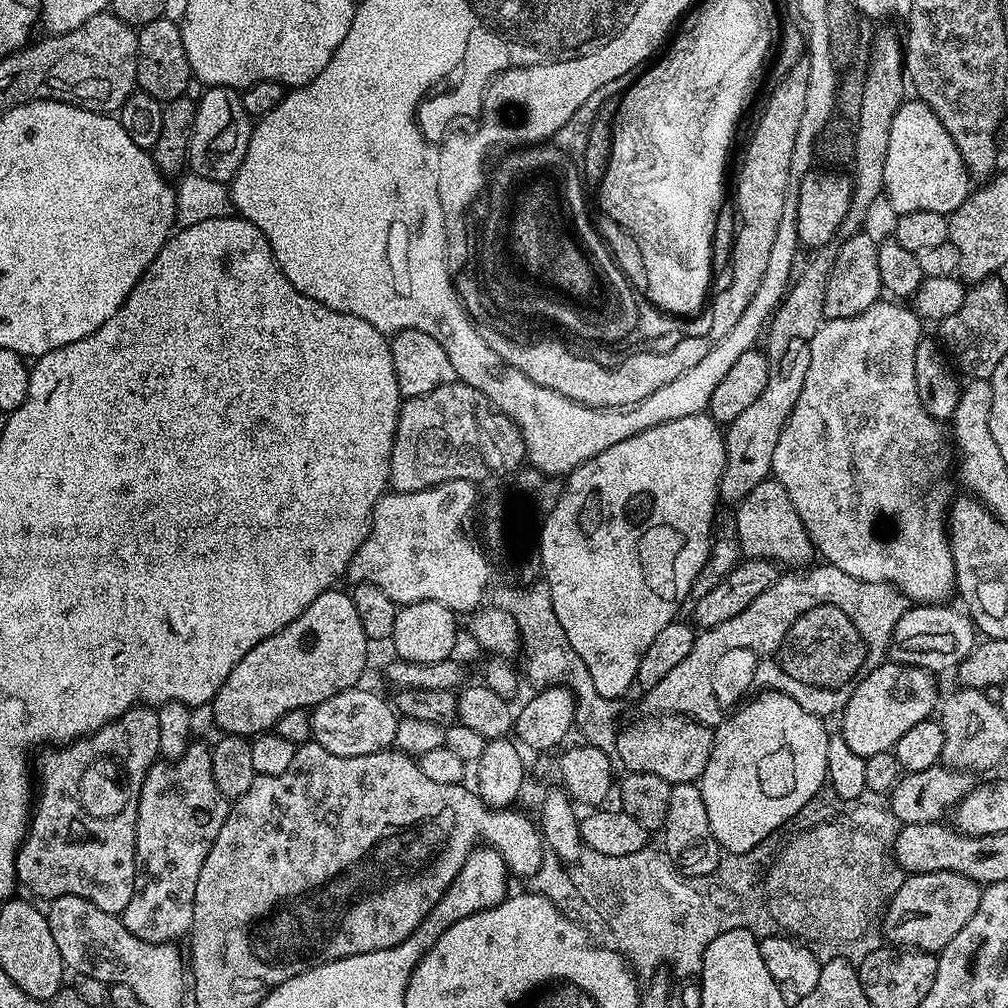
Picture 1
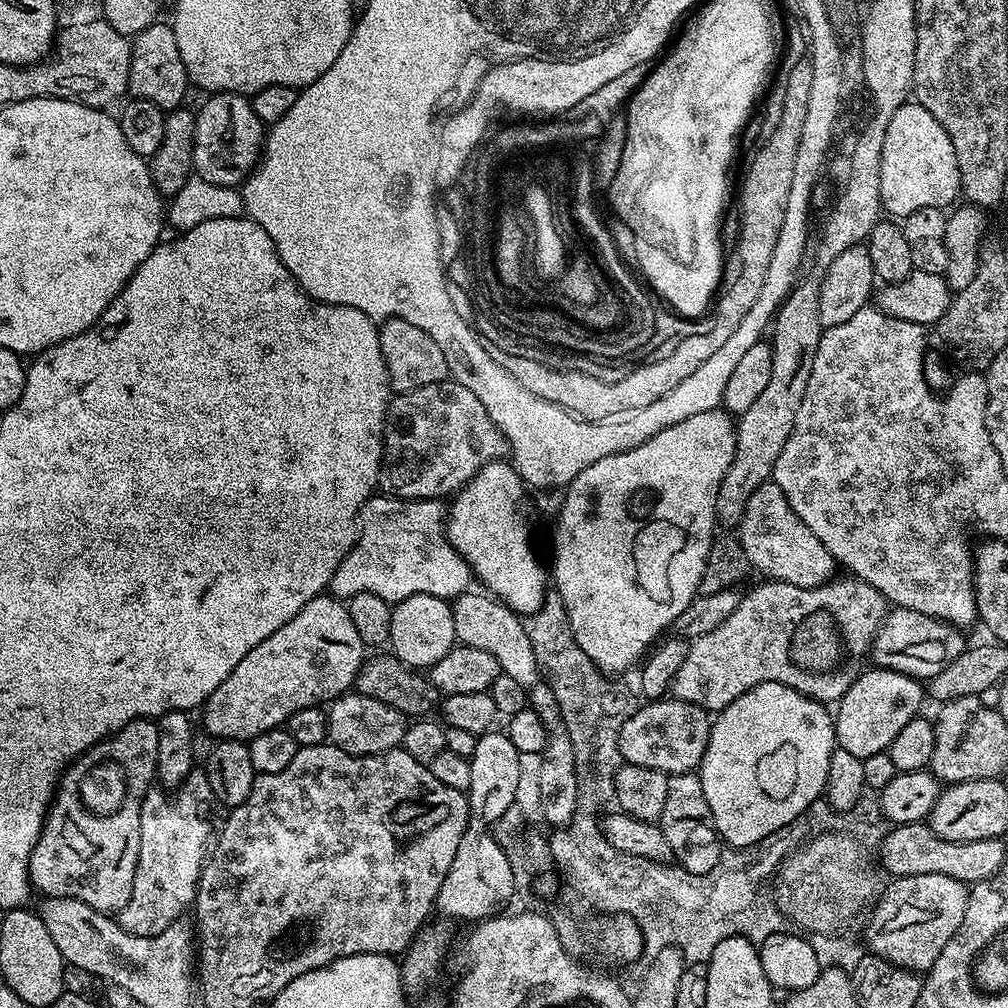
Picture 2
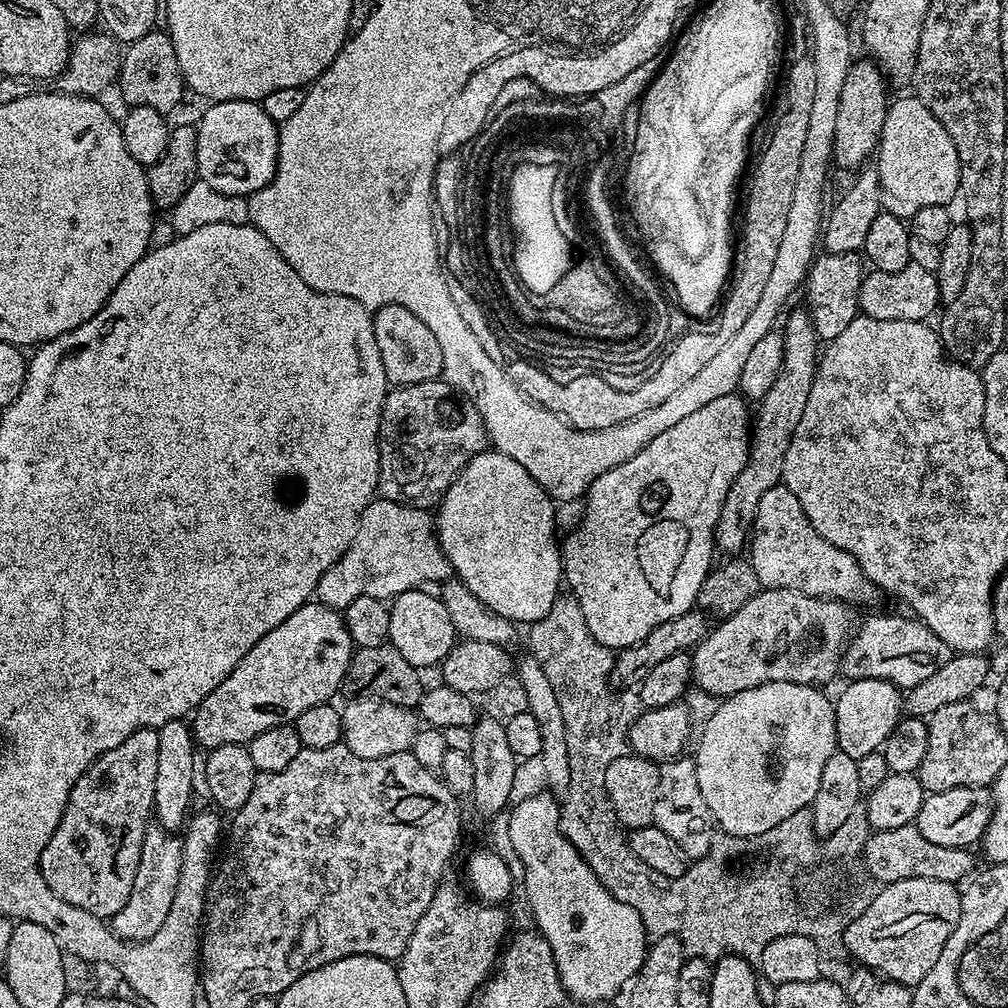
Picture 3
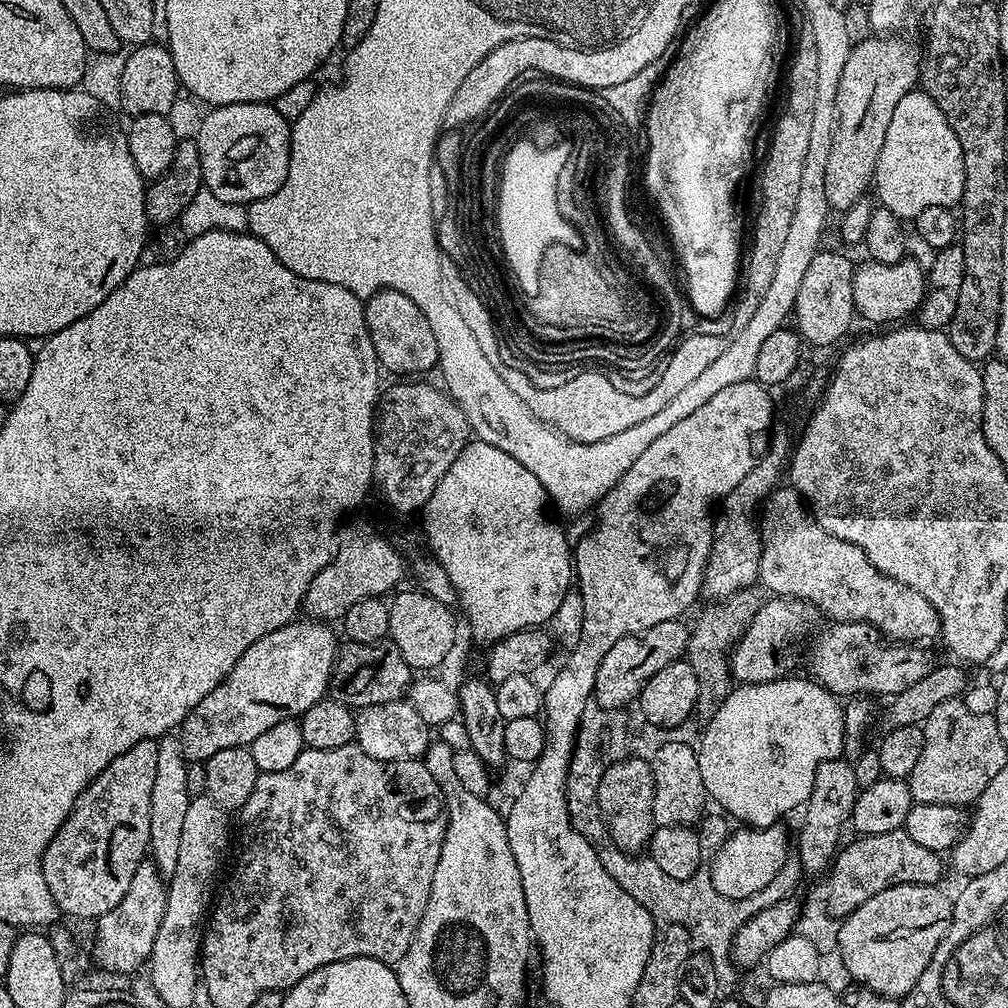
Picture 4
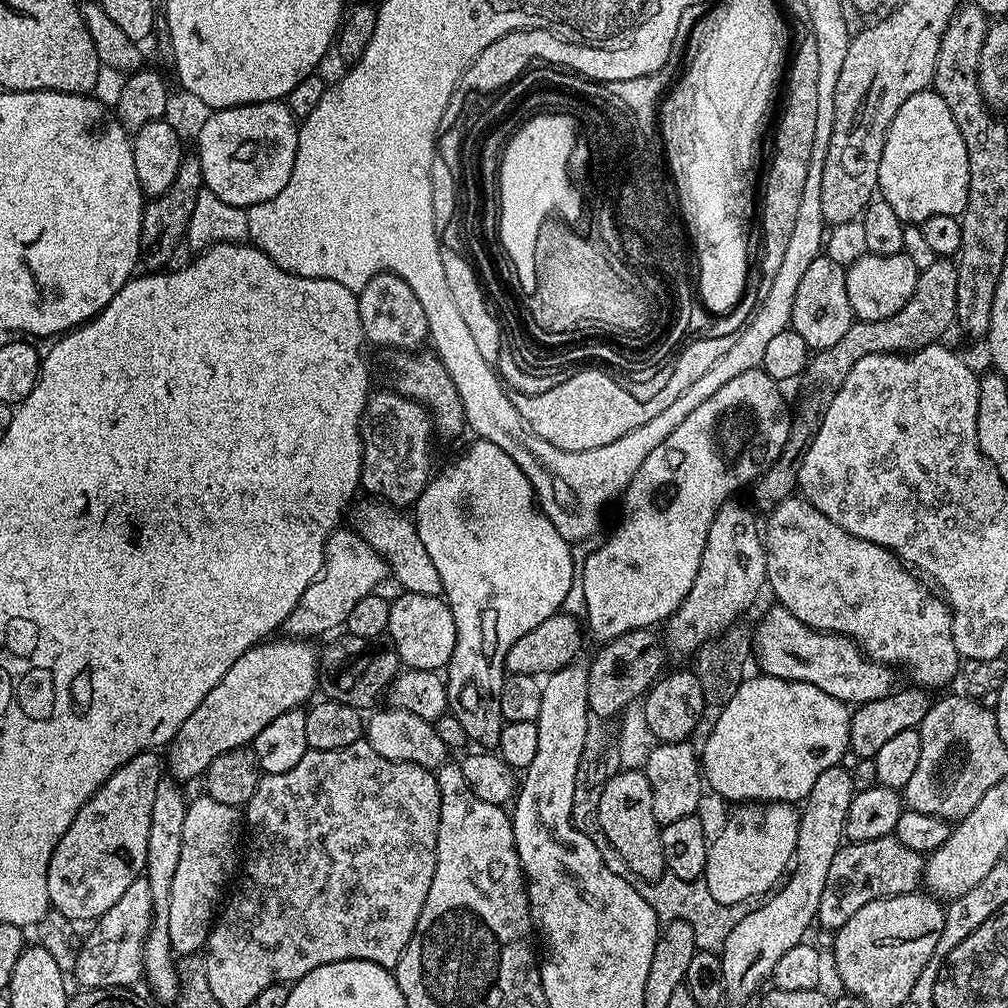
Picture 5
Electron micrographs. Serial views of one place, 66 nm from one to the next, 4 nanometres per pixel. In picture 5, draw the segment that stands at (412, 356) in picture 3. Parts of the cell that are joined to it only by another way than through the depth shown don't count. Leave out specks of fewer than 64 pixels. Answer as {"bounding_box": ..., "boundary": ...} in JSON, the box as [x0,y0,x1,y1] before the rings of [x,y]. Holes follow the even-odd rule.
{"bounding_box":[357,272,428,350],"boundary":[[[379,272],[362,286],[357,295],[358,318],[362,318],[364,339],[369,345],[377,344],[387,350],[416,350],[420,343],[428,340],[428,323],[426,310],[422,310],[422,302],[418,302],[418,294],[410,290],[406,282],[390,272]]]}

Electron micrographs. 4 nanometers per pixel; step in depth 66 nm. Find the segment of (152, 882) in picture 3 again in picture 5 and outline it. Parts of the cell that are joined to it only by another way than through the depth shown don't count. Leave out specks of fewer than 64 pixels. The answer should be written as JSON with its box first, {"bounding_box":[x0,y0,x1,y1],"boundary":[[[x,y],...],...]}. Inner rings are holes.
{"bounding_box":[74,878,152,989],"boundary":[[[141,878],[130,882],[126,894],[95,921],[92,933],[83,937],[76,953],[74,979],[81,989],[127,988],[141,983],[144,974],[144,940],[152,925],[152,899],[147,880]]]}

